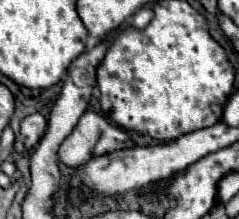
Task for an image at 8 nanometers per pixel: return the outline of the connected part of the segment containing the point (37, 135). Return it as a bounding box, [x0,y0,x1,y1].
[21,113,47,151]

